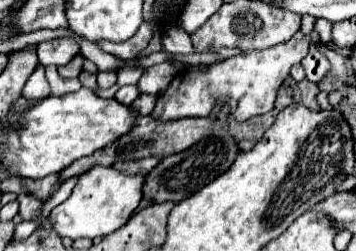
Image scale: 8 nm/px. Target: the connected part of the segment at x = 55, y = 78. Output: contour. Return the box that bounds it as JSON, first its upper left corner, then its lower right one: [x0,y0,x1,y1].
[45,67,81,96]

